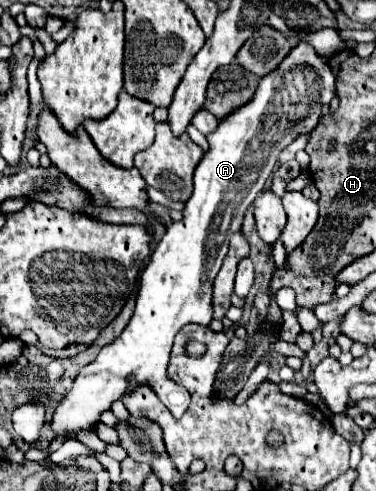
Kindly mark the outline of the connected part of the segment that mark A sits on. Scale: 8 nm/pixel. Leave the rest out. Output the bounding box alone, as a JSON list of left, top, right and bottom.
[53,41,335,437]

